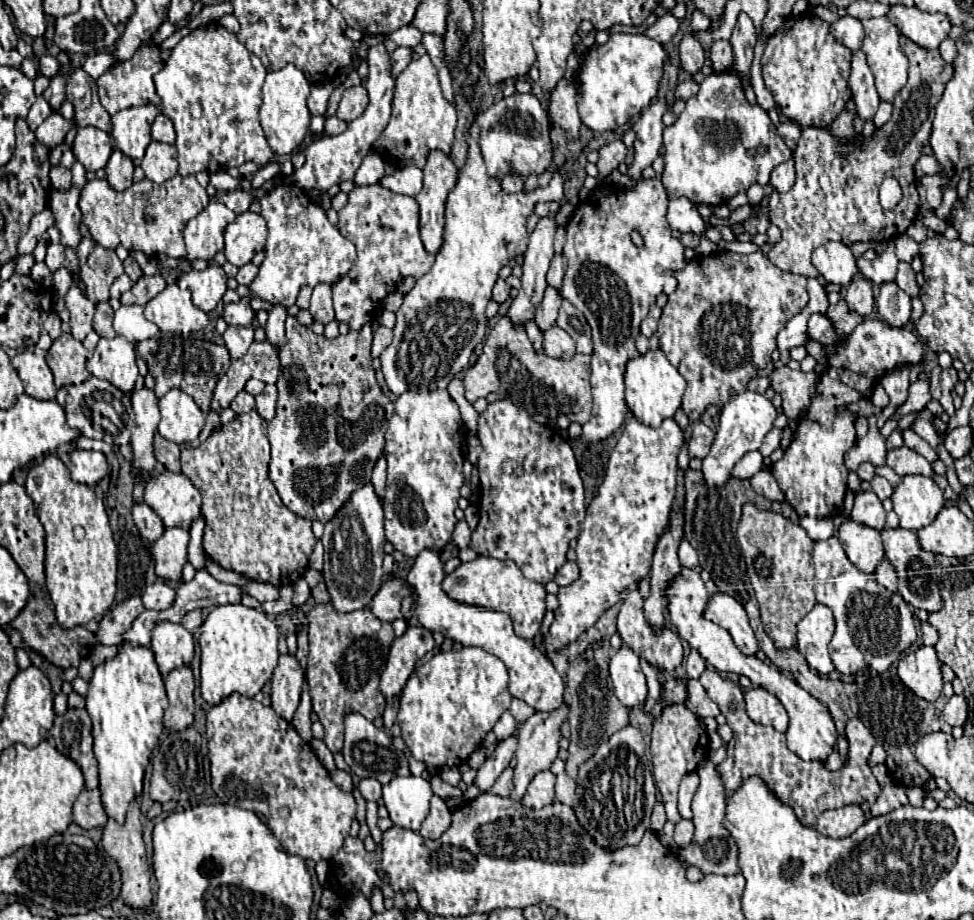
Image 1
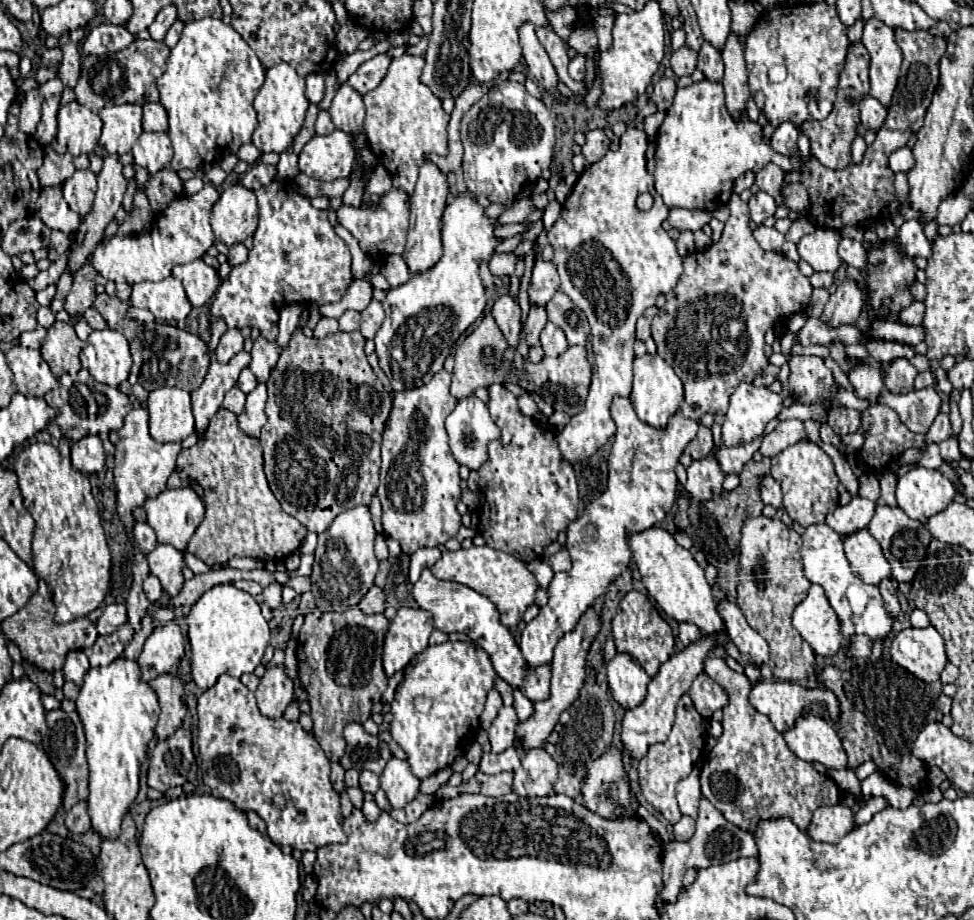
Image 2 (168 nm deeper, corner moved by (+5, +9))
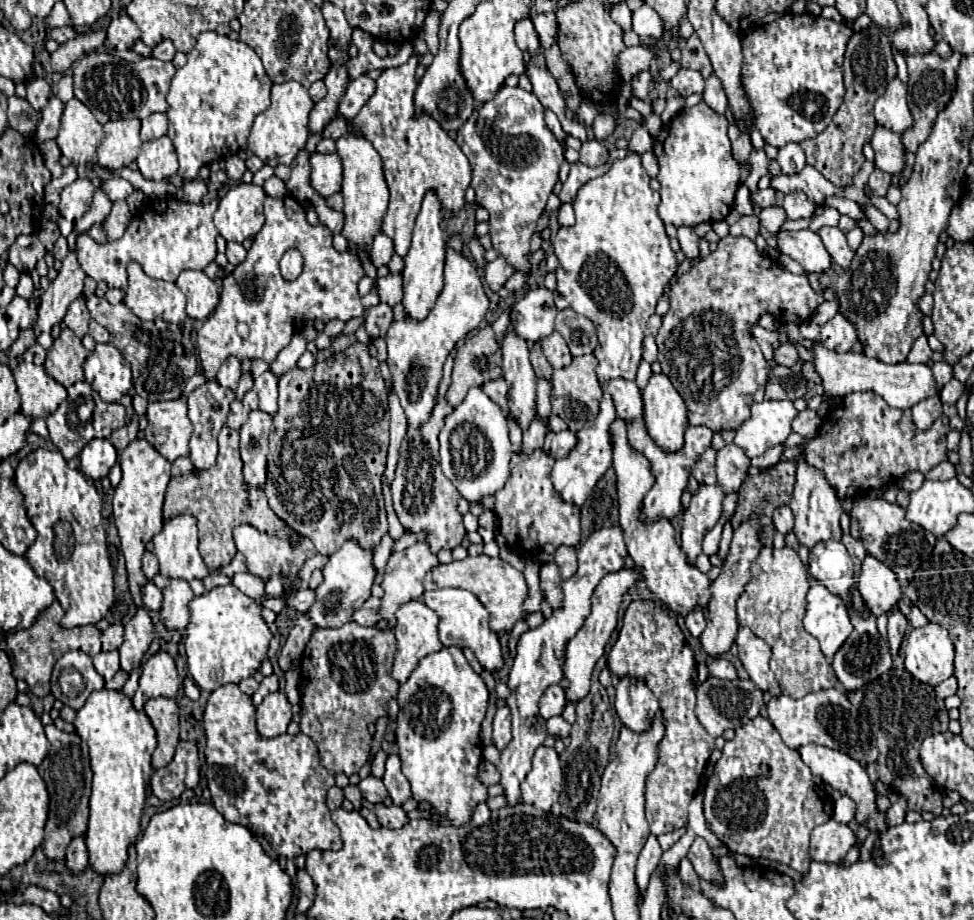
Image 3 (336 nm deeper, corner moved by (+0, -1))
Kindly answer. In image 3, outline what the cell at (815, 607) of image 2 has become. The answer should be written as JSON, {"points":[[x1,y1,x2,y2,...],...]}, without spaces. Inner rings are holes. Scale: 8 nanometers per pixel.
{"points":[[814,584,806,594,804,628,818,638,824,656,832,660,852,632,846,602,838,594,832,594,826,586]]}

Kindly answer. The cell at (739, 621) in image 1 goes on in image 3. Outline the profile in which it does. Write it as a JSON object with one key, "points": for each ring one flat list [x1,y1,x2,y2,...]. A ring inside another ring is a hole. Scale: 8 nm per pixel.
{"points":[[748,628,738,630,736,644,738,644,738,650,740,650,738,656,740,656,746,672,750,674,750,680,762,692,770,692,772,696,782,694,772,670,768,668,768,660,770,660,770,654,772,654,770,646,764,640,760,640,758,636,754,636]]}

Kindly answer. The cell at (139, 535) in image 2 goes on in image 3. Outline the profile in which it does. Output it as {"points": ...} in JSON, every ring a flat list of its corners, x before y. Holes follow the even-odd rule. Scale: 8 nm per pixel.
{"points":[[144,552,142,556,142,572,148,580,154,578,154,574,158,574,158,560,154,558,152,552]]}

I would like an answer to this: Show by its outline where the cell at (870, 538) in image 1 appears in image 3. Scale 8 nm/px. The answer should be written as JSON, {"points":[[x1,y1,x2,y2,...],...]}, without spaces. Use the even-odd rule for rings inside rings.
{"points":[[868,556,862,564,858,590,874,616,890,612,902,594,896,574,874,556]]}

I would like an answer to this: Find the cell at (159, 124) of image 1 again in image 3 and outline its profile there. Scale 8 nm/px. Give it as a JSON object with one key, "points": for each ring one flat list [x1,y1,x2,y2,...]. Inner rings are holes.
{"points":[[150,114,142,120,142,140,156,140,164,136,168,130,168,118,166,114]]}

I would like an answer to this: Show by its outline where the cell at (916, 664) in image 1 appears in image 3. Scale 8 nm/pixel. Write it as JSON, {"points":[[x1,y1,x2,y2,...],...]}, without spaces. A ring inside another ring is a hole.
{"points":[[934,622,912,628,904,662,906,670,914,678,930,686,950,678,954,672,954,644,948,636,948,630]]}

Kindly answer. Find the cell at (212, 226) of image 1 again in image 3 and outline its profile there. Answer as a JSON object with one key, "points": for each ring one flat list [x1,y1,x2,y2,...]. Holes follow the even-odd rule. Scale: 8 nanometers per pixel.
{"points":[[176,198,148,200,144,208,132,216,124,236,112,244,98,244,88,236,88,232,78,234,78,262,90,278,96,282,104,280,110,288,126,286,126,264,130,260,136,260,150,278,176,282,182,270,204,270,214,260,218,230,212,216,216,208,218,200,212,200,210,204,190,204]]}

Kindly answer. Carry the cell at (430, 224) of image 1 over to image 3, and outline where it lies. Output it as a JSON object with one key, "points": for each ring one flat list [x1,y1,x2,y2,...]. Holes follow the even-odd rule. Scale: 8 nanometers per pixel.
{"points":[[428,192,422,202,422,210,416,218,416,226,412,232,412,246,404,258,404,310,406,316,412,320,424,320,426,314,432,310,438,294,442,292,442,270,444,270,444,254,446,254,446,222,440,208,438,198]]}

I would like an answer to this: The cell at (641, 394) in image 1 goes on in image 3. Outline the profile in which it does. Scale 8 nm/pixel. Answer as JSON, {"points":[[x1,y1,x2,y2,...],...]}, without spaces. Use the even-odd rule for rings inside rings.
{"points":[[652,374,642,398,644,424,650,438,664,452,678,452,688,426,688,410,680,394,664,374]]}

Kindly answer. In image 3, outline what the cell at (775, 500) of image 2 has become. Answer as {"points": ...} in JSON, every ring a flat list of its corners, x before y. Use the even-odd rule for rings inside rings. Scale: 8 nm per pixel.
{"points":[[780,506,774,510,772,514,772,520,774,520,774,526,780,534,788,534,792,532,792,526,794,526,794,516,792,516,792,510,788,506]]}

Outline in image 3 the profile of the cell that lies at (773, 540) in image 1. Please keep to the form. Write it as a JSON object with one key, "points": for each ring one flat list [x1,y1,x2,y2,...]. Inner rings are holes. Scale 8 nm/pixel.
{"points":[[764,546,760,556,752,562,752,580,738,598,738,626,750,628,754,636,762,638,772,648,770,668,782,694,790,698,802,698,810,692,828,690,836,682,834,670,822,654,818,640,802,626,808,588,806,568,792,548,784,546,782,550,776,550]]}

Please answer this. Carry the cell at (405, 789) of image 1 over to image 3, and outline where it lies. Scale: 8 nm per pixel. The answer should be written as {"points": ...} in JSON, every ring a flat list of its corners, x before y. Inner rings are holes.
{"points":[[396,754,388,756,388,760,386,760,386,772,384,772,382,780,384,780,386,790,392,796,392,800,394,800,396,806,402,806,412,796,410,784,408,784,406,776,400,770,400,758]]}

